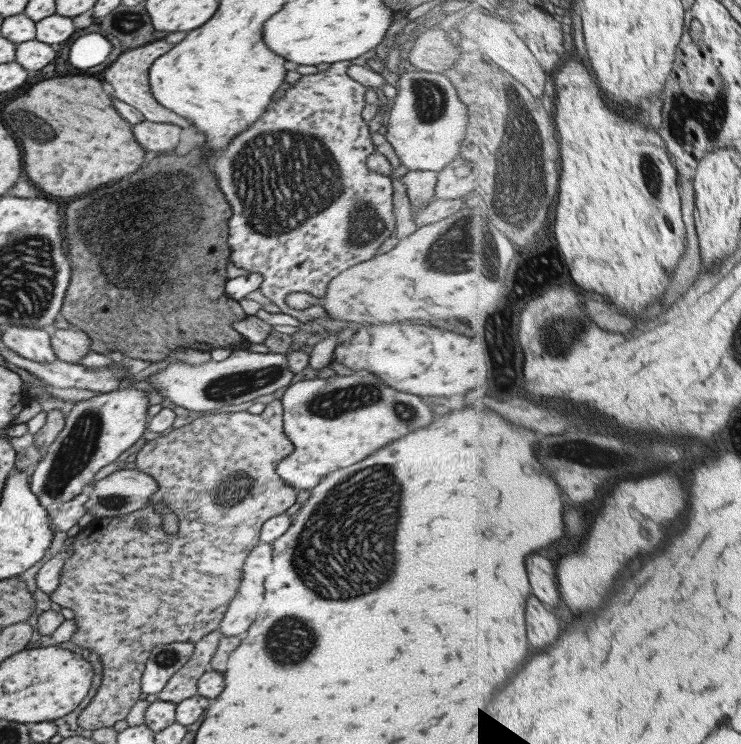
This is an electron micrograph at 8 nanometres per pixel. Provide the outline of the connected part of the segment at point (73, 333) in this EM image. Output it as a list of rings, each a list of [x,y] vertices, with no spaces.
[[[56,329],[51,346],[56,359],[72,364],[78,364],[91,351],[90,338],[82,329]]]

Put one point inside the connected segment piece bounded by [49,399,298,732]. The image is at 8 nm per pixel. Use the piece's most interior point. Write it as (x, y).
(131, 588)

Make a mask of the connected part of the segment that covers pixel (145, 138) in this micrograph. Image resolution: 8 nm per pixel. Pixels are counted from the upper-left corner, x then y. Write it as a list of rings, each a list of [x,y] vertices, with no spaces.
[[[144,120],[134,126],[134,138],[146,152],[166,153],[180,144],[182,127],[177,124],[158,123]]]

